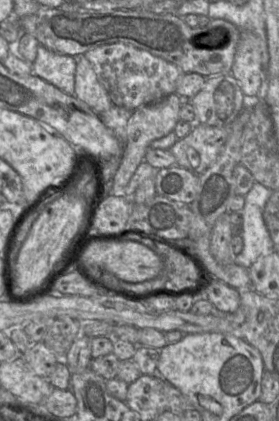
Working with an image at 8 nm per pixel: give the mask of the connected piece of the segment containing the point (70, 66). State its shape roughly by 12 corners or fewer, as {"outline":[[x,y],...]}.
{"outline":[[39,44],[32,73],[75,95],[76,57]]}

